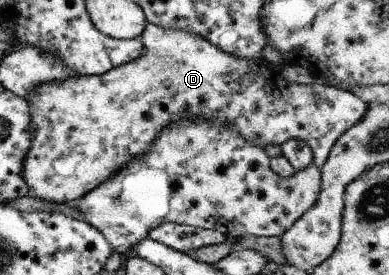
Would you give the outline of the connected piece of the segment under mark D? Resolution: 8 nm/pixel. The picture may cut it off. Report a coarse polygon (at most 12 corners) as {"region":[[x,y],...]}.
{"region":[[148,23],[25,100],[30,197],[84,197],[184,117],[321,168],[370,108]]}

